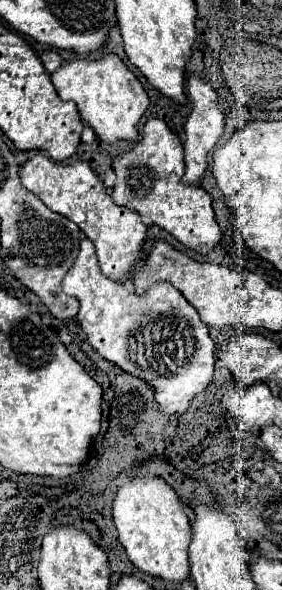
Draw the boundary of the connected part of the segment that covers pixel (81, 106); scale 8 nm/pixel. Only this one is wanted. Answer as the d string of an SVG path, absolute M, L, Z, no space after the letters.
M117 55L67 61L51 75L51 81L63 101L73 101L77 105L81 119L101 141L115 145L119 141L133 143L137 139L141 117L149 107L149 97L139 79Z

